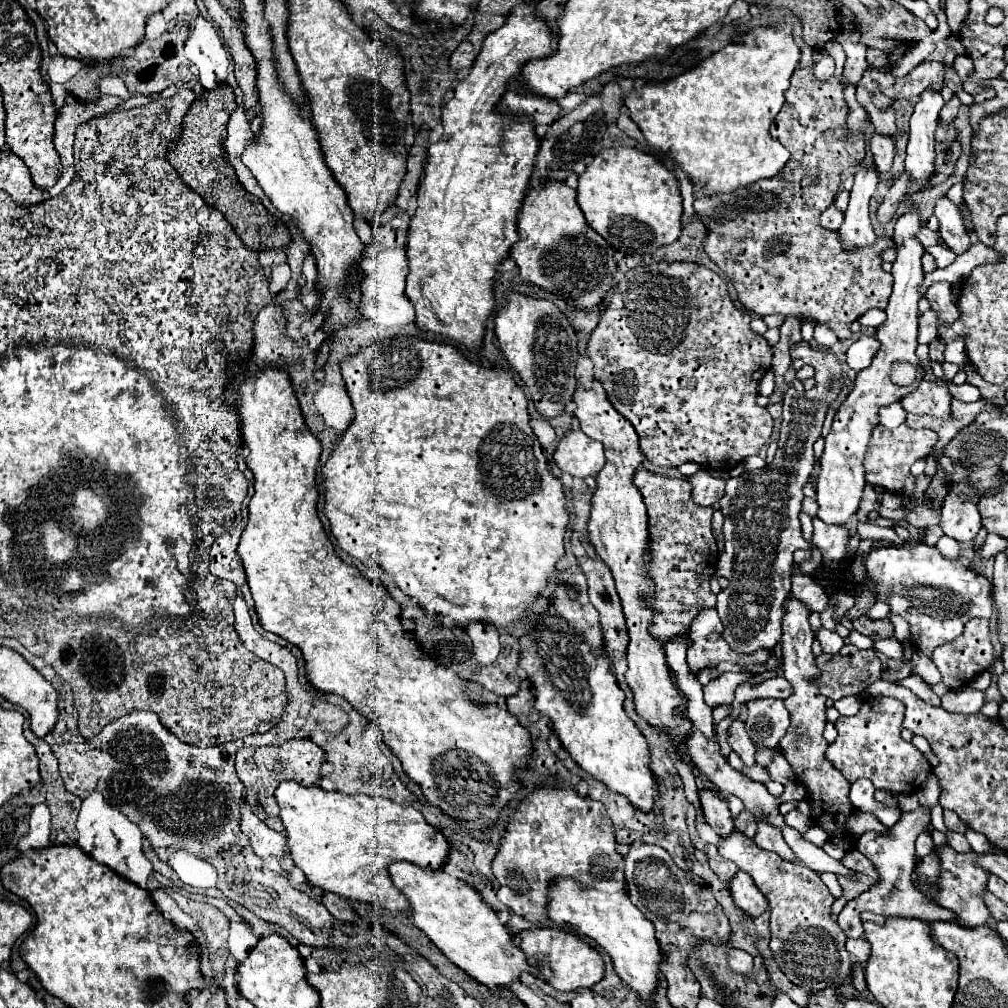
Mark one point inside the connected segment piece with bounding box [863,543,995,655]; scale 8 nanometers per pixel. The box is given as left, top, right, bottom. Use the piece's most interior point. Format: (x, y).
(937, 596)

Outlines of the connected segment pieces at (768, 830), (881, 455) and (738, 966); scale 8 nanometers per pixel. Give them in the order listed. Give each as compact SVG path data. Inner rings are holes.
M759 821L757 827L759 827L759 829L757 829L757 835L755 835L753 841L755 841L761 849L775 851L775 853L779 853L779 857L785 859L785 861L797 861L797 857L793 857L793 851L789 849L789 845L785 845L779 829L773 829L771 825L765 825L765 821Z
M875 425L871 433L871 441L865 455L867 481L879 485L887 491L905 491L907 495L915 491L915 477L911 475L913 461L927 457L937 443L937 433L931 429L909 429L907 425L899 425L895 429L887 429L883 425Z
M731 947L727 951L727 961L729 961L729 967L735 969L735 973L747 975L749 969L753 969L753 957L747 951L741 951L741 949L735 949L735 947Z

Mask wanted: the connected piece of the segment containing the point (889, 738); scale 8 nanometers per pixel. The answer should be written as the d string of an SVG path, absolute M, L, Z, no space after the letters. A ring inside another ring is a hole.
M891 697L867 699L853 717L839 717L835 727L839 731L833 745L827 749L827 759L849 779L851 783L865 777L873 781L875 789L889 793L911 793L919 789L931 775L931 763L925 755L909 741L901 739L905 707L901 701Z

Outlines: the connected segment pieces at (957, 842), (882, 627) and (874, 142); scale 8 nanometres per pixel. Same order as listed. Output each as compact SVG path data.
M947 831L947 841L949 841L949 847L953 847L957 853L969 853L969 851L971 851L967 839L965 839L961 833Z
M867 615L855 619L855 629L861 629L861 633L873 637L873 639L883 639L893 635L893 623L889 619L869 619Z
M873 129L871 133L871 141L869 141L869 149L873 153L873 161L877 165L877 169L881 173L887 173L891 169L893 163L893 155L895 155L895 137L891 135L881 135Z

